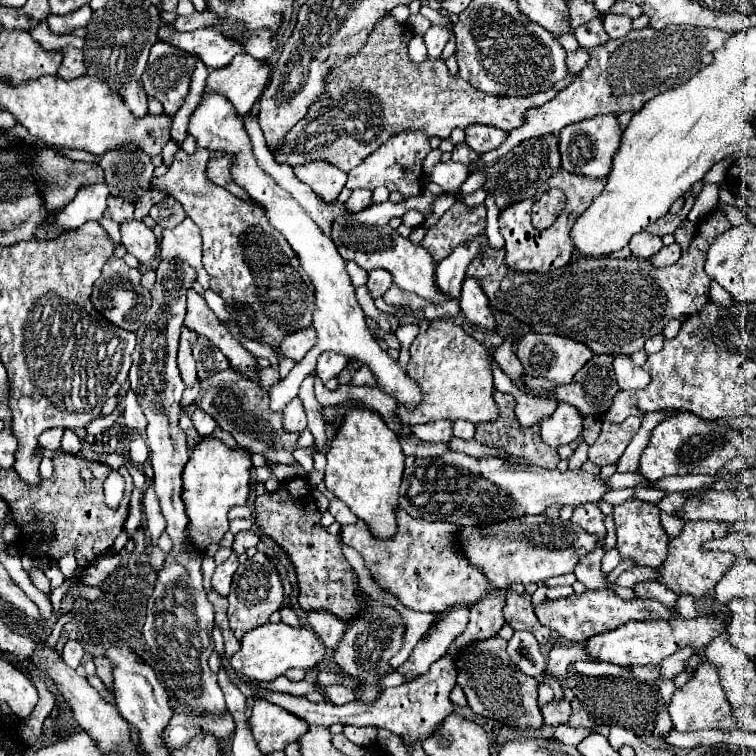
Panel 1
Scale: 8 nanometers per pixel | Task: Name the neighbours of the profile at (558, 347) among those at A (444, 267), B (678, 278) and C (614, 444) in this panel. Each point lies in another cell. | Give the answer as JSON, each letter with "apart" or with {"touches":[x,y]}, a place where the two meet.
{"A":"apart","B":{"touches":[568,337]},"C":"apart"}

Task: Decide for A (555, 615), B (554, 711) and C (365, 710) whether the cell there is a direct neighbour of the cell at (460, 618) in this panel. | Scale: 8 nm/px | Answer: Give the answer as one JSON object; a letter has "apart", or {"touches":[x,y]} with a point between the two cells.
{"A":"apart","B":"apart","C":{"touches":[429,667]}}

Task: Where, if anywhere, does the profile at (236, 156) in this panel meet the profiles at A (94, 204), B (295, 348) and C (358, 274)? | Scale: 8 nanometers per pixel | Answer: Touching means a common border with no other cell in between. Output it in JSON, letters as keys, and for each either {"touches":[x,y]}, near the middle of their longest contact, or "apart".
{"A":"apart","B":{"touches":[312,346]},"C":{"touches":[349,275]}}

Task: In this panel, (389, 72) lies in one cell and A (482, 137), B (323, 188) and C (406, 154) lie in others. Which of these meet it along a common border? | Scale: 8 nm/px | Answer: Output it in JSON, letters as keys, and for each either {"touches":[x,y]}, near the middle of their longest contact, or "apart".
{"A":{"touches":[488,125]},"B":{"touches":[326,163]},"C":{"touches":[388,140]}}

